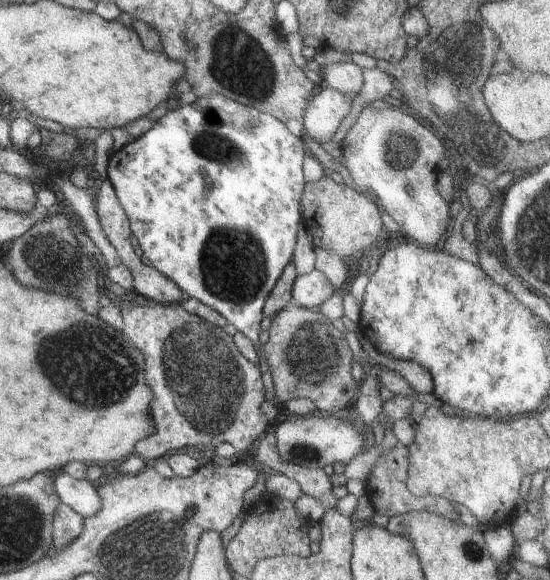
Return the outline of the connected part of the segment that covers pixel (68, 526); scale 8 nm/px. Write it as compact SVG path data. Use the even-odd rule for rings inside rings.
M61 502L53 521L53 544L58 552L69 546L82 533L83 521L84 517Z

